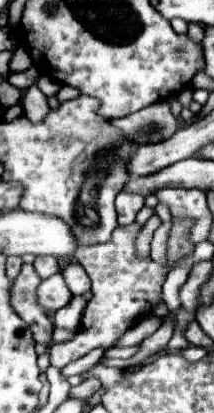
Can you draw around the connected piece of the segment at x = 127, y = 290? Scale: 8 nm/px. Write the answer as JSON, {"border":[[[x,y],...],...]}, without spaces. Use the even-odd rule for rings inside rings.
{"border":[[[173,218],[173,228],[169,232],[169,242],[167,242],[167,258],[169,264],[157,264],[151,258],[137,258],[135,256],[135,238],[139,234],[141,226],[139,224],[129,224],[129,226],[117,226],[111,240],[105,244],[95,244],[95,246],[83,246],[79,248],[73,258],[87,270],[91,282],[93,282],[93,298],[87,302],[87,308],[81,318],[81,326],[75,334],[73,340],[63,342],[63,344],[53,344],[51,346],[51,366],[63,368],[69,362],[85,356],[93,348],[111,348],[121,334],[131,328],[131,324],[147,310],[153,308],[153,302],[161,298],[161,286],[167,276],[167,272],[175,266],[175,262],[187,254],[193,252],[193,246],[187,246],[183,242],[183,222],[175,222]]]}

